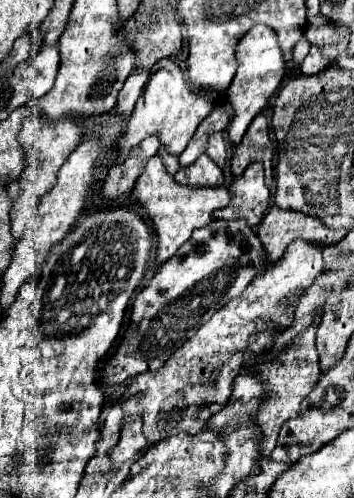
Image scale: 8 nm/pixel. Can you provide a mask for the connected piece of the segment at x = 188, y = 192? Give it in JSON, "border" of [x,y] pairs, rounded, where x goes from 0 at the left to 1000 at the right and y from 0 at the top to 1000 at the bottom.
{"border":[[[441,309],[429,313],[395,357],[379,373],[379,394],[412,414],[418,434],[435,446],[441,470],[446,470],[446,526],[469,526],[497,510],[497,502],[542,474],[542,466],[565,454],[582,454],[599,446],[599,430],[610,418],[633,418],[650,406],[650,373],[525,373],[503,369],[486,349],[469,345],[469,333],[458,317]]]}

